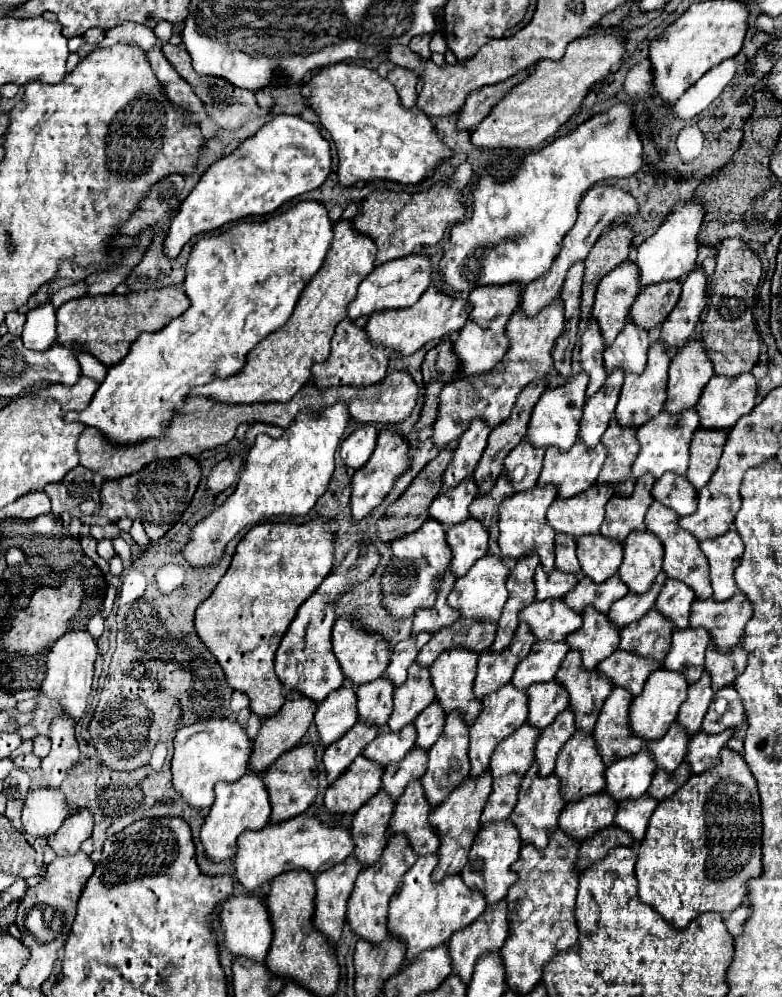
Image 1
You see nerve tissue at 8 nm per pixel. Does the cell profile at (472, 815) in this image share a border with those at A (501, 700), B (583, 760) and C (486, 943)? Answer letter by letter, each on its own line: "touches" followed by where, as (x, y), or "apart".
A: touches (479, 776)
B: apart
C: apart

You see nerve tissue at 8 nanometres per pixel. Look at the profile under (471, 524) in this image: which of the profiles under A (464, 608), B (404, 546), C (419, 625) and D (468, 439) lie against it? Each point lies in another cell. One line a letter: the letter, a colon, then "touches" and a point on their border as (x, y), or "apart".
A: touches (471, 566)
B: touches (449, 548)
C: touches (452, 573)
D: apart

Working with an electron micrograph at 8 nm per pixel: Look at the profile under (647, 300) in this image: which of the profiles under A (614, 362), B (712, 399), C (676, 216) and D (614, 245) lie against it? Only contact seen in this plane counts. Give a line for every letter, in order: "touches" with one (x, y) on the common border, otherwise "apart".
A: touches (637, 326)
B: apart
C: touches (660, 282)
D: apart

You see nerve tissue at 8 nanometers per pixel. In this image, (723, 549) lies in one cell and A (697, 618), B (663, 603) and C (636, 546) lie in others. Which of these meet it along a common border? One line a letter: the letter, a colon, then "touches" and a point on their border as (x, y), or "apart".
A: touches (724, 600)
B: apart
C: apart

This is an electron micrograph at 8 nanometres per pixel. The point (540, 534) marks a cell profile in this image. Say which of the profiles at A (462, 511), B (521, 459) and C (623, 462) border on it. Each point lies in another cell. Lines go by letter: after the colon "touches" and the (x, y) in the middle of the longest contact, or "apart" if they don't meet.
A: apart
B: touches (525, 490)
C: apart

